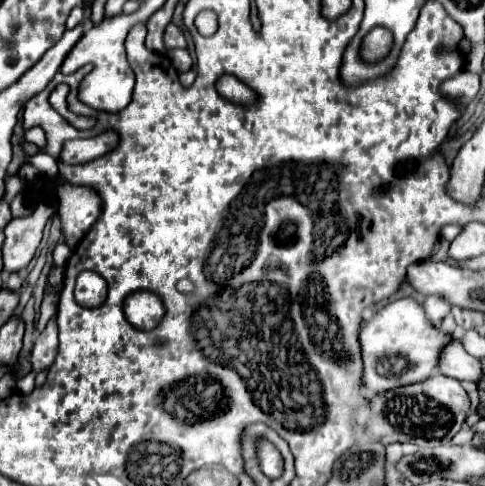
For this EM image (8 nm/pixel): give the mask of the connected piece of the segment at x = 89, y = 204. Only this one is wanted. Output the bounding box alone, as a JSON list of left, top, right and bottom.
[58,185,100,249]

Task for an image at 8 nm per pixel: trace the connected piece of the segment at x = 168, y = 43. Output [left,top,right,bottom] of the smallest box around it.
[164,23,186,51]

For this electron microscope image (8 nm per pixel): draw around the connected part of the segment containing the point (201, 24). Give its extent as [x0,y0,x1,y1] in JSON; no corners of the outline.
[194,11,218,35]

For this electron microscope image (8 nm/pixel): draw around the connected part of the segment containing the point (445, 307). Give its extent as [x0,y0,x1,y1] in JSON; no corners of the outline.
[422,297,450,327]

